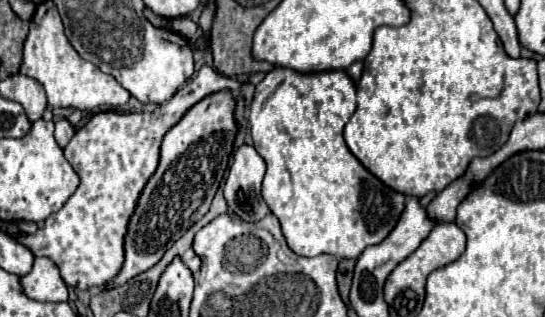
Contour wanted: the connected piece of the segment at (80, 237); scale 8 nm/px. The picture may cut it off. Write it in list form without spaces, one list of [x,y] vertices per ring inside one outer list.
[[[203,66],[191,82],[181,86],[179,92],[169,102],[157,106],[153,112],[141,112],[141,114],[99,112],[99,114],[95,114],[83,128],[79,128],[75,132],[75,136],[71,138],[71,142],[65,148],[65,158],[69,160],[69,164],[75,168],[75,172],[81,178],[77,192],[67,200],[67,204],[59,212],[51,214],[45,220],[43,228],[39,228],[35,234],[27,234],[27,236],[19,238],[19,242],[25,244],[35,256],[51,258],[57,264],[61,278],[71,288],[79,286],[79,290],[89,290],[93,286],[101,288],[107,282],[111,282],[111,278],[115,278],[123,266],[123,238],[127,234],[127,222],[131,220],[131,214],[135,212],[135,206],[139,202],[139,194],[143,192],[143,186],[147,184],[147,180],[151,178],[151,174],[155,174],[155,170],[159,166],[159,150],[161,150],[163,136],[169,132],[169,128],[173,128],[181,120],[181,116],[195,102],[199,102],[207,94],[213,94],[219,90],[237,92],[239,88],[241,88],[241,84],[237,80],[221,76],[213,68]]]

